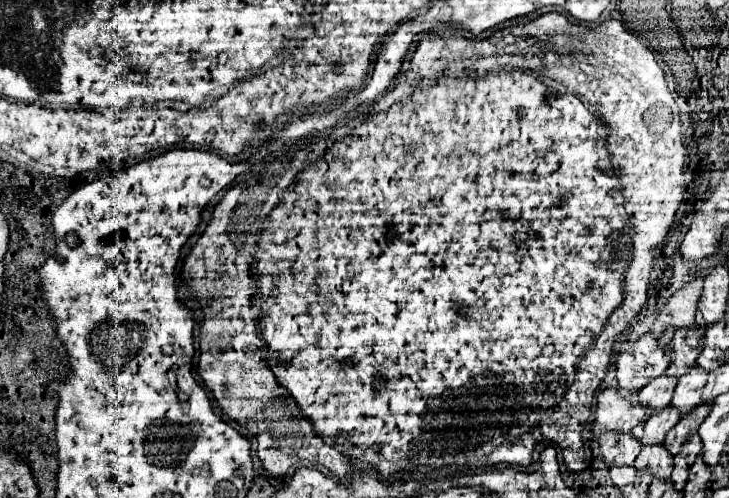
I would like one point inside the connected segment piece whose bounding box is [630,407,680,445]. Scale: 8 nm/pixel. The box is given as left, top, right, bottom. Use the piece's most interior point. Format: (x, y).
(651, 432)

